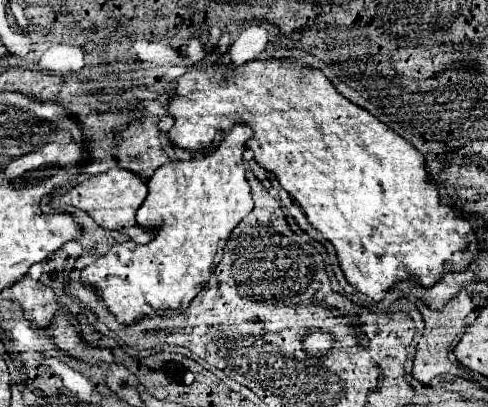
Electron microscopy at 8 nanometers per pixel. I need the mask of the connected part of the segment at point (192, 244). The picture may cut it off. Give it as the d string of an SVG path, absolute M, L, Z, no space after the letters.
M237 123L219 141L219 145L209 153L205 153L203 157L193 157L189 161L171 161L167 165L161 165L147 181L149 195L137 209L137 223L143 227L157 227L159 229L157 237L145 245L136 244L131 240L113 245L107 255L99 257L95 263L87 265L81 271L81 281L97 287L99 295L103 297L103 301L107 303L109 311L115 315L117 321L133 323L143 315L163 313L171 309L181 311L207 285L213 269L221 261L223 247L231 231L249 213L249 209L253 209L251 189L245 179L243 167L245 141L249 141L251 137L253 131L243 123Z

